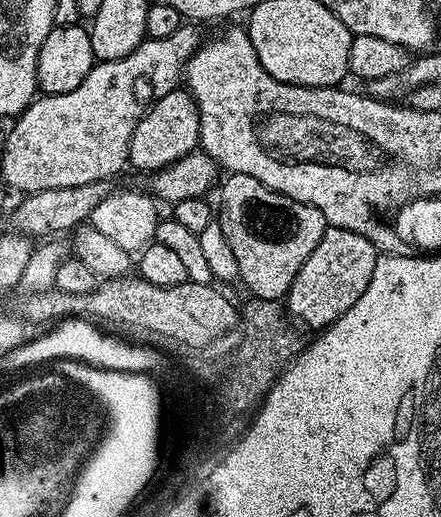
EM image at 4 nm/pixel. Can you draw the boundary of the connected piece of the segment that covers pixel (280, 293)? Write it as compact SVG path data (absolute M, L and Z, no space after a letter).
M225 177L225 182L219 183L220 186L220 206L218 202L218 221L222 232L226 232L226 241L230 243L230 248L234 252L234 260L238 260L238 272L240 273L239 281L244 282L244 286L250 293L256 294L260 300L280 300L285 297L290 288L290 284L294 280L294 276L298 276L298 272L302 268L302 264L306 264L306 256L310 256L310 252L314 252L314 248L318 248L318 240L322 240L322 236L328 230L329 224L326 216L322 216L322 212L318 208L314 208L310 204L302 204L298 200L290 200L286 195L274 192L270 188L266 188L266 184L254 181L253 178L241 177L237 180L235 177Z

